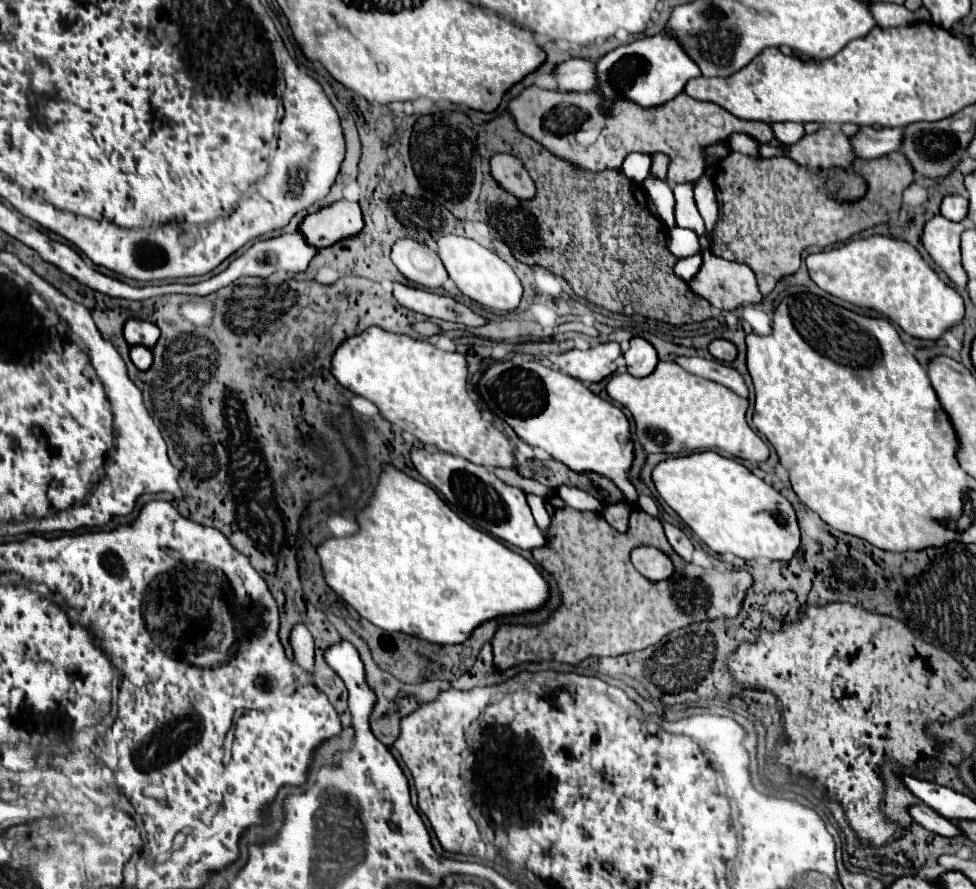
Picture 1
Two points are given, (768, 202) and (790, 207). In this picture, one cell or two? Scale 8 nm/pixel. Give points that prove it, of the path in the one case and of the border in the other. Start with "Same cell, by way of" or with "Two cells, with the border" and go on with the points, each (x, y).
Same cell, by way of (781, 199)

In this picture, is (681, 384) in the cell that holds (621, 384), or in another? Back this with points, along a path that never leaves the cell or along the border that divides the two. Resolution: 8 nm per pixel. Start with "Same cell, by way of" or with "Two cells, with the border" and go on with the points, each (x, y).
Same cell, by way of (651, 382)

